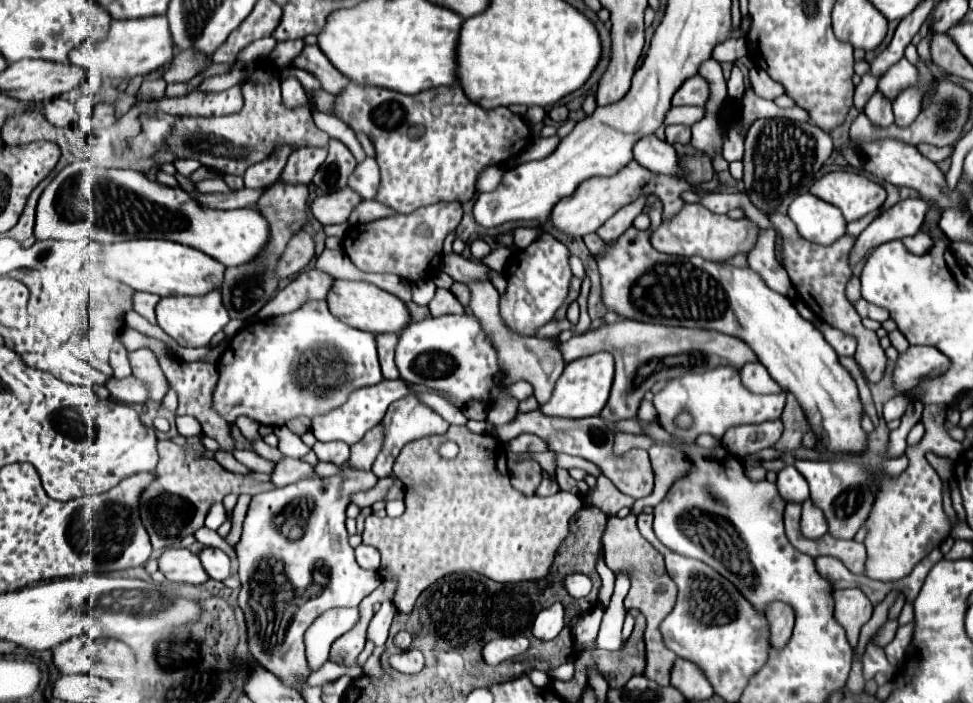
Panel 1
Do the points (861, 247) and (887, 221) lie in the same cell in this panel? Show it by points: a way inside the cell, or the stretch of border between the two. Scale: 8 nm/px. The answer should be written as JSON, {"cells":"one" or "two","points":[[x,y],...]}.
{"cells":"one","points":[[872,232]]}

